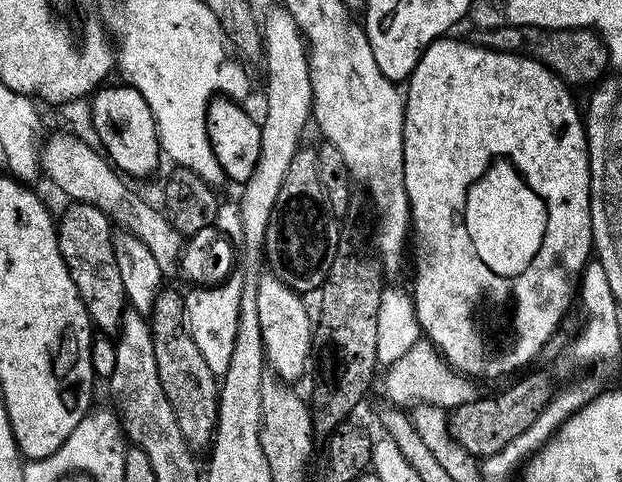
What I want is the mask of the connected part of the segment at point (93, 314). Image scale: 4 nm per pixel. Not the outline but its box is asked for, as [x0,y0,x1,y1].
[56,202,127,333]

